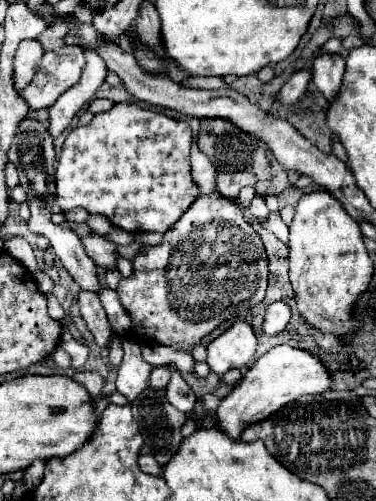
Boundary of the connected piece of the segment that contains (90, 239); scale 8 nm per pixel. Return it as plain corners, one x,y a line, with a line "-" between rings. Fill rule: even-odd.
85,235
83,239
83,247
87,251
87,255
105,271
117,269
117,247
107,239
107,237
99,237
99,235

